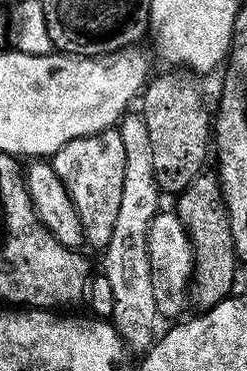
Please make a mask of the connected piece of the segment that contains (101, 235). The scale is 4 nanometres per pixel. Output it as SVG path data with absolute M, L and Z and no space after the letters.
M118 127L65 142L65 146L50 157L49 163L57 178L61 178L81 218L86 243L92 244L96 250L106 248L113 235L113 221L121 207L121 186L125 182L125 146L121 143Z

